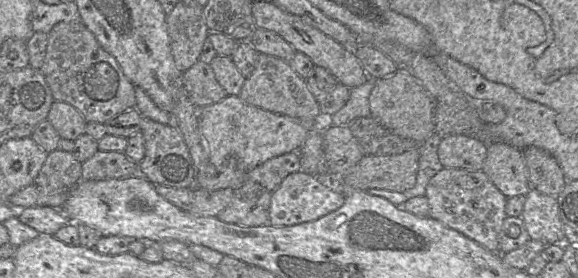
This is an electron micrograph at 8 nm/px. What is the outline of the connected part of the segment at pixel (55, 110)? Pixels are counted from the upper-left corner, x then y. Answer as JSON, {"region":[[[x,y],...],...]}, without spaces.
{"region":[[[54,100],[46,120],[51,123],[62,139],[74,141],[85,134],[86,120],[75,107],[66,102]]]}

